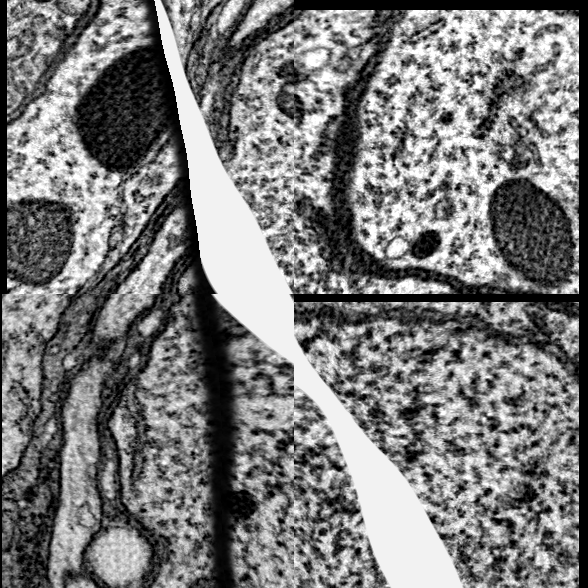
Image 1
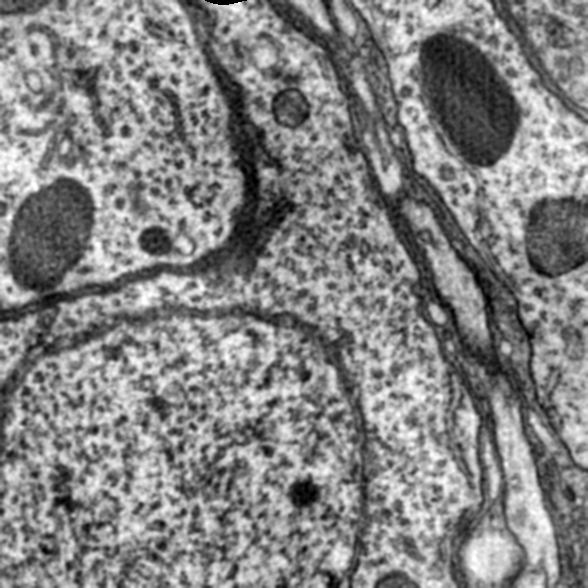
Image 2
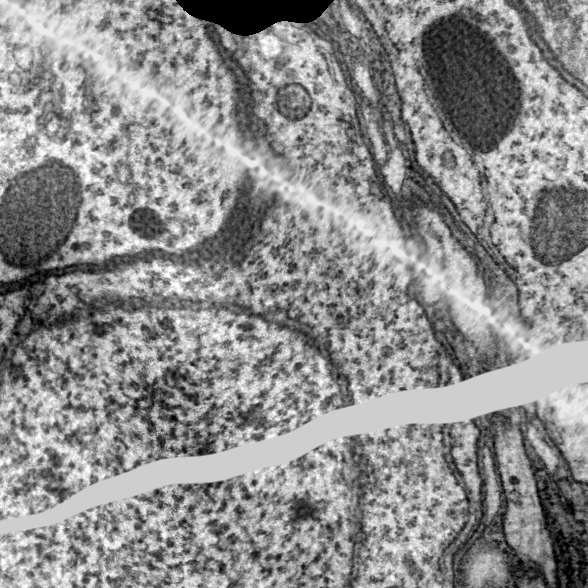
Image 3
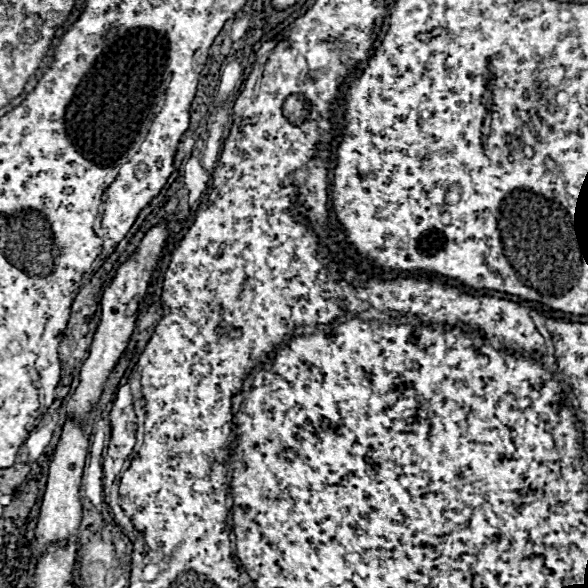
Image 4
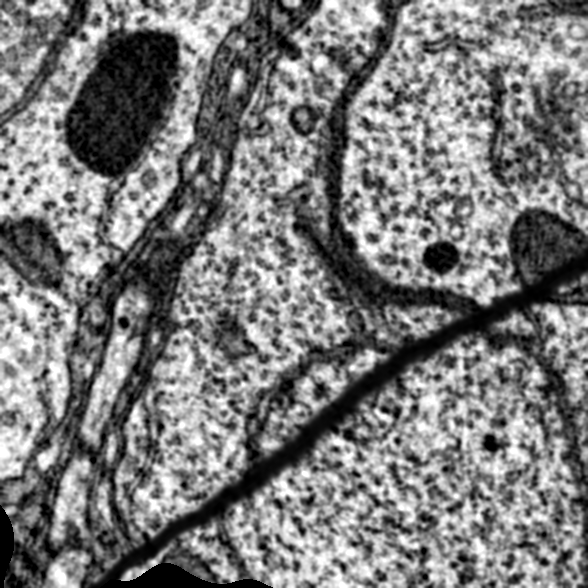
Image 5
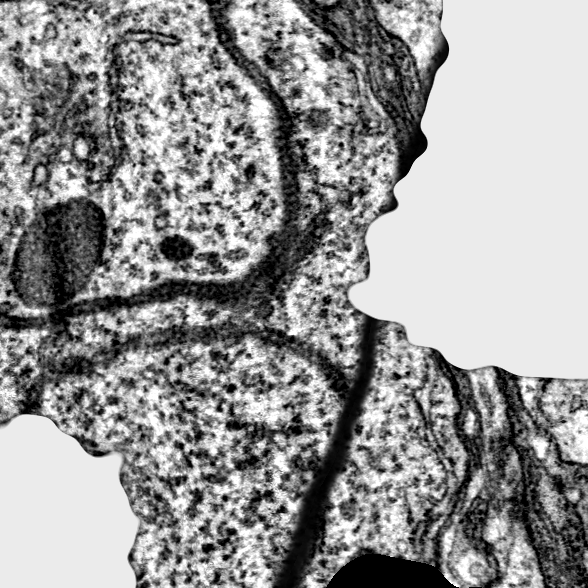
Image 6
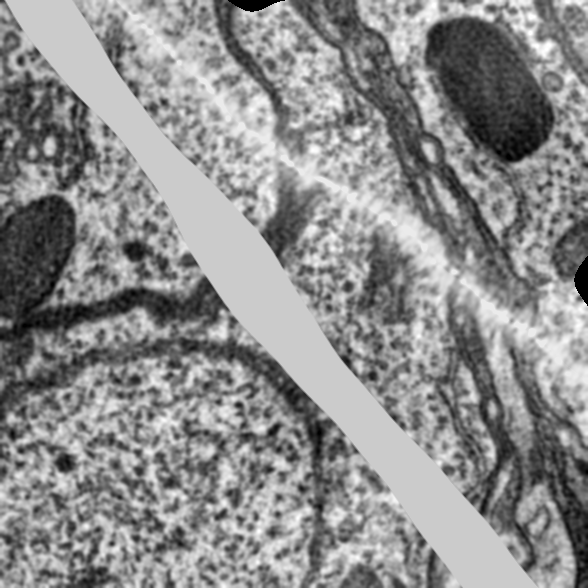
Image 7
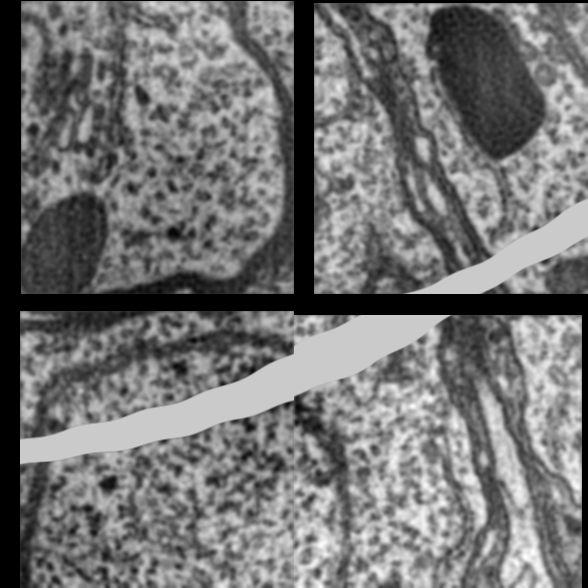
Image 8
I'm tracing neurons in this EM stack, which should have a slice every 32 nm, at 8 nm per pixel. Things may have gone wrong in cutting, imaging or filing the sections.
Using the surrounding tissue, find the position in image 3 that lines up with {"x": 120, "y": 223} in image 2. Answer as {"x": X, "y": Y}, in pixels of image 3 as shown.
{"x": 109, "y": 202}

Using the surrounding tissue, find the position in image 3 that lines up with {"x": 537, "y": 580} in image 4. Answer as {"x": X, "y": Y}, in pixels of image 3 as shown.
{"x": 45, "y": 581}

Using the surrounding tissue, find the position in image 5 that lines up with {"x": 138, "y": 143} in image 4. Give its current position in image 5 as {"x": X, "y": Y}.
{"x": 145, "y": 152}

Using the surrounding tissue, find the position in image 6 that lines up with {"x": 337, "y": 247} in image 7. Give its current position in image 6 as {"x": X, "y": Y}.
{"x": 343, "y": 279}

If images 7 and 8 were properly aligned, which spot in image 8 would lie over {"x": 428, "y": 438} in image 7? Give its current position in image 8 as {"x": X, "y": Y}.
{"x": 417, "y": 492}

